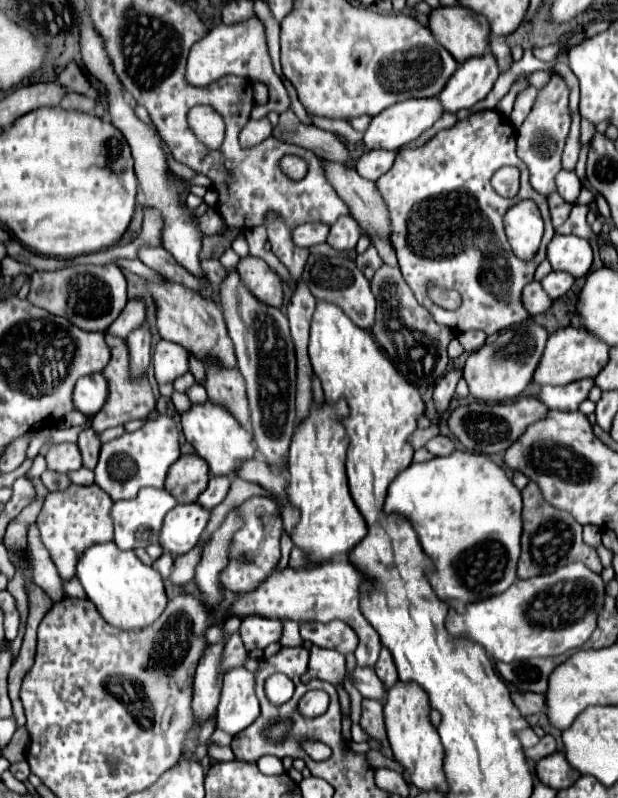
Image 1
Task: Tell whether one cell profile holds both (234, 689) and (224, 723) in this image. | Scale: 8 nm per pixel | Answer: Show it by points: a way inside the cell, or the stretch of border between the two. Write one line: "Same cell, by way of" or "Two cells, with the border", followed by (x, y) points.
Same cell, by way of (224, 722)

